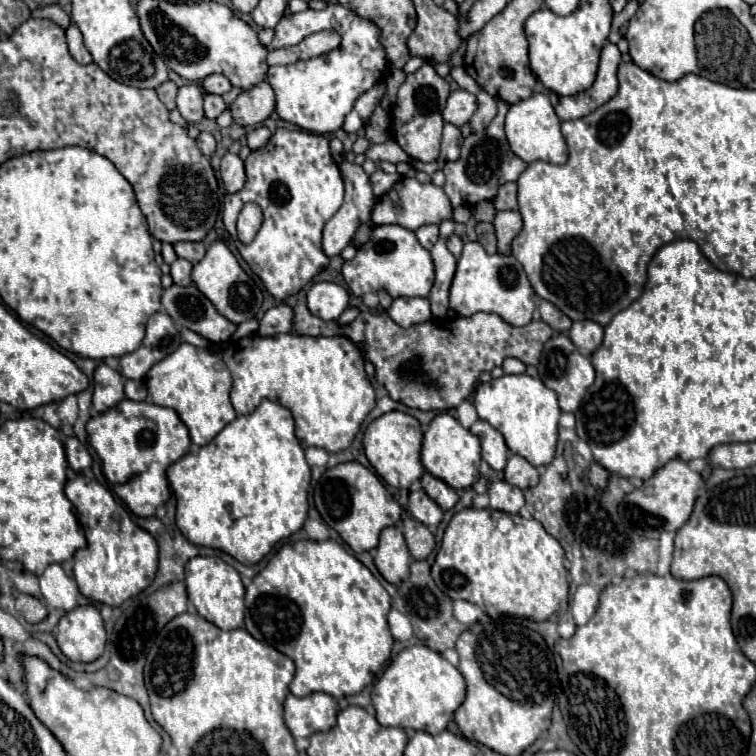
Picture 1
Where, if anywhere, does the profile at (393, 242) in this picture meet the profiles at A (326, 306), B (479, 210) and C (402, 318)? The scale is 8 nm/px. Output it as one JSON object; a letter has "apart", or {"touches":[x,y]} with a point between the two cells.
{"A":{"touches":[346,288]},"B":"apart","C":{"touches":[410,296]}}

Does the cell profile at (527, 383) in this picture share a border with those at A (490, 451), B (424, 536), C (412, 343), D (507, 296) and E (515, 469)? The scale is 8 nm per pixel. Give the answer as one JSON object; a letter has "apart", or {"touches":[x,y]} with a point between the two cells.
{"A":{"touches":[497,431]},"B":"apart","C":{"touches":[474,389]},"D":"apart","E":{"touches":[525,459]}}

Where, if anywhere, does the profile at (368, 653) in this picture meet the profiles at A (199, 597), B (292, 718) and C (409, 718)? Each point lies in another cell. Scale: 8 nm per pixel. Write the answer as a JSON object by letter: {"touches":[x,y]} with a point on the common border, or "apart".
{"A":{"touches":[244,605]},"B":{"touches":[313,693]},"C":{"touches":[381,671]}}

